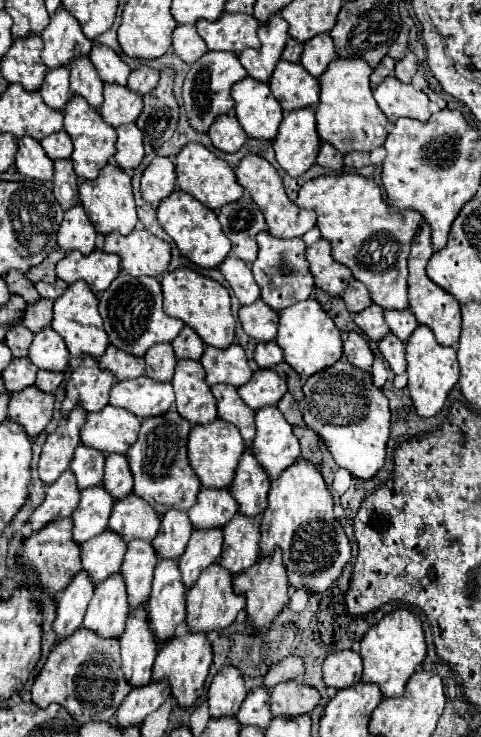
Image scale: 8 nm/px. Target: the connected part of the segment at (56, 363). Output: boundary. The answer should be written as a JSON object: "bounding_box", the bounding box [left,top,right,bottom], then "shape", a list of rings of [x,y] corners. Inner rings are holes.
{"bounding_box":[29,328,69,370],"shape":[[[43,328],[43,332],[37,332],[33,338],[33,344],[29,348],[29,358],[37,368],[43,370],[65,370],[69,364],[69,352],[63,344],[63,338],[51,328]]]}

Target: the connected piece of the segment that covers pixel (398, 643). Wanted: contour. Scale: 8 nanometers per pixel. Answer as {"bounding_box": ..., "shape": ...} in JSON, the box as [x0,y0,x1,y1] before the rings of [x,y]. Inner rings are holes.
{"bounding_box":[359,608,427,696],"shape":[[[407,608],[389,612],[363,636],[359,654],[363,658],[363,682],[379,684],[383,696],[401,696],[407,680],[415,670],[419,670],[427,654],[421,618]]]}

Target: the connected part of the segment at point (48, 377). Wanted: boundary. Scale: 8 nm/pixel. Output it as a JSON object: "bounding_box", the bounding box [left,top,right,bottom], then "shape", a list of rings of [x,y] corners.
{"bounding_box":[37,372,63,392],"shape":[[[37,372],[37,388],[43,392],[53,392],[59,388],[59,384],[63,382],[63,374],[61,372]]]}

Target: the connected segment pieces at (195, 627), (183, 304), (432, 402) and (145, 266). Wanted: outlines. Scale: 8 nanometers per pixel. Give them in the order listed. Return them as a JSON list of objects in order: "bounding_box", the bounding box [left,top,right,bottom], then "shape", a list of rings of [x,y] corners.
[{"bounding_box":[187,562,245,632],"shape":[[[219,562],[211,564],[207,572],[201,572],[199,580],[187,590],[187,628],[191,632],[211,632],[227,628],[237,612],[245,606],[245,596],[233,592],[233,576]]]},{"bounding_box":[161,268,235,348],"shape":[[[177,268],[161,278],[163,288],[163,310],[183,320],[187,326],[191,326],[205,344],[211,344],[215,348],[227,348],[235,338],[235,318],[231,314],[231,296],[225,286],[221,286],[217,280],[203,276],[197,270],[191,268]]]},{"bounding_box":[405,324,459,418],"shape":[[[421,324],[407,340],[405,354],[407,354],[407,376],[409,376],[407,388],[409,388],[409,396],[415,402],[417,414],[423,418],[435,416],[443,408],[451,388],[459,380],[459,364],[457,364],[455,348],[453,346],[441,346],[435,340],[435,334],[425,324]]]},{"bounding_box":[103,226,171,276],"shape":[[[141,226],[127,236],[109,232],[105,236],[103,250],[119,254],[121,268],[131,276],[159,276],[163,270],[167,270],[171,260],[169,242],[157,238]]]}]

